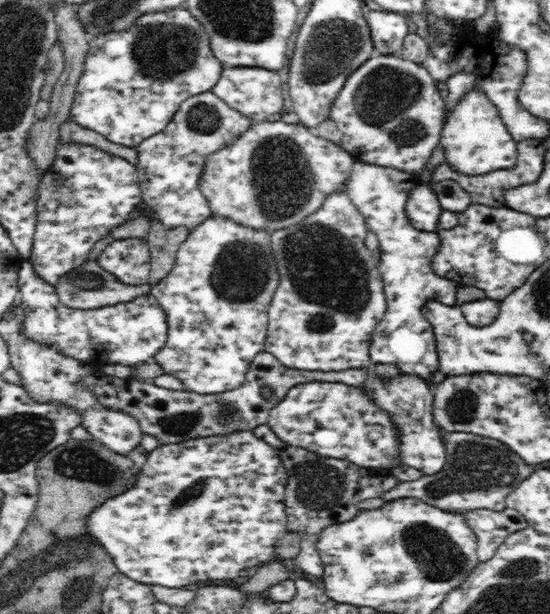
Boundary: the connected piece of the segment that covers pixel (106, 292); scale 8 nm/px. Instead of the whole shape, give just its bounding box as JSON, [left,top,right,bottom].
[52,260,151,310]

